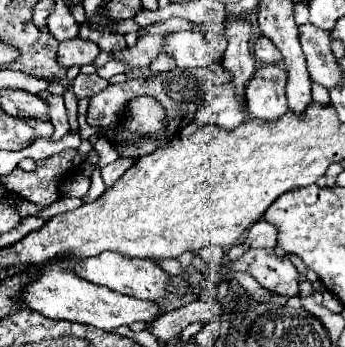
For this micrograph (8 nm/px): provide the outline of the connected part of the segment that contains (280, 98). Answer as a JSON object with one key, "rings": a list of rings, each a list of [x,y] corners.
{"rings":[[[267,64],[255,70],[247,84],[249,114],[261,120],[277,120],[287,112],[287,72],[277,64]]]}

